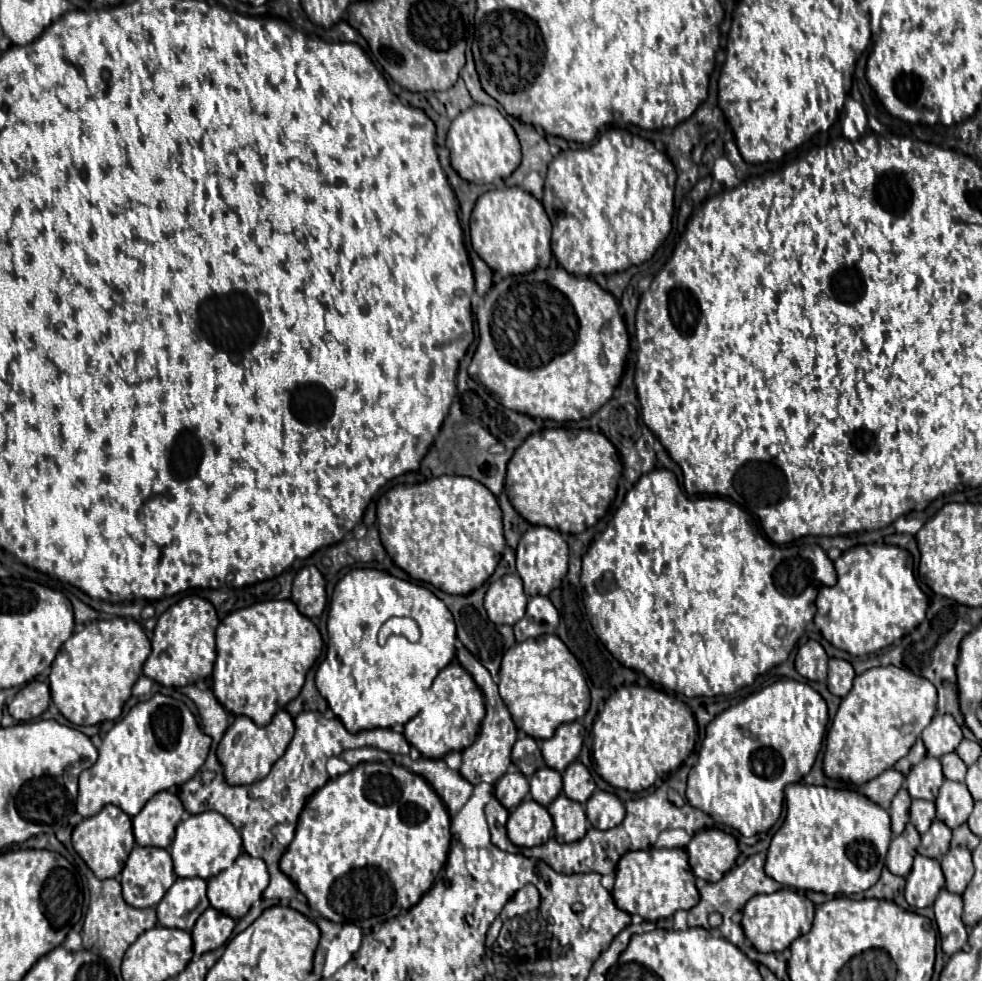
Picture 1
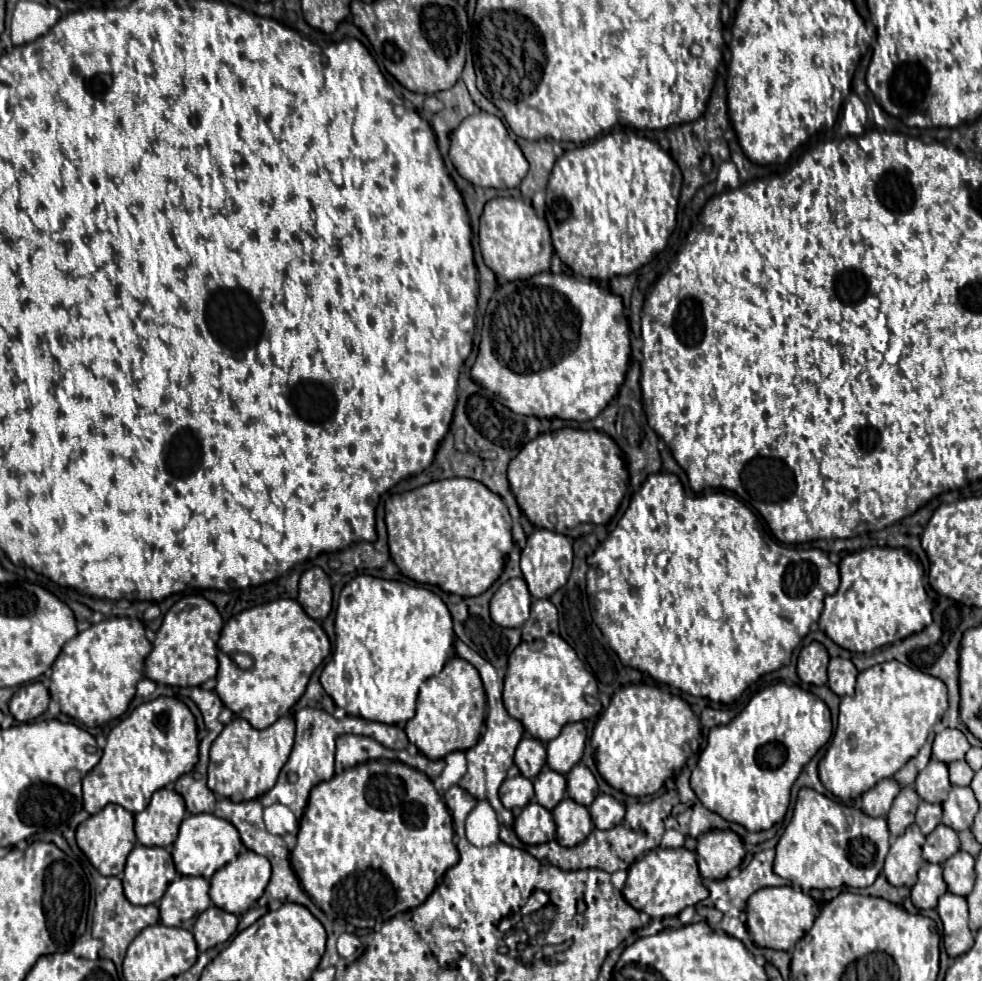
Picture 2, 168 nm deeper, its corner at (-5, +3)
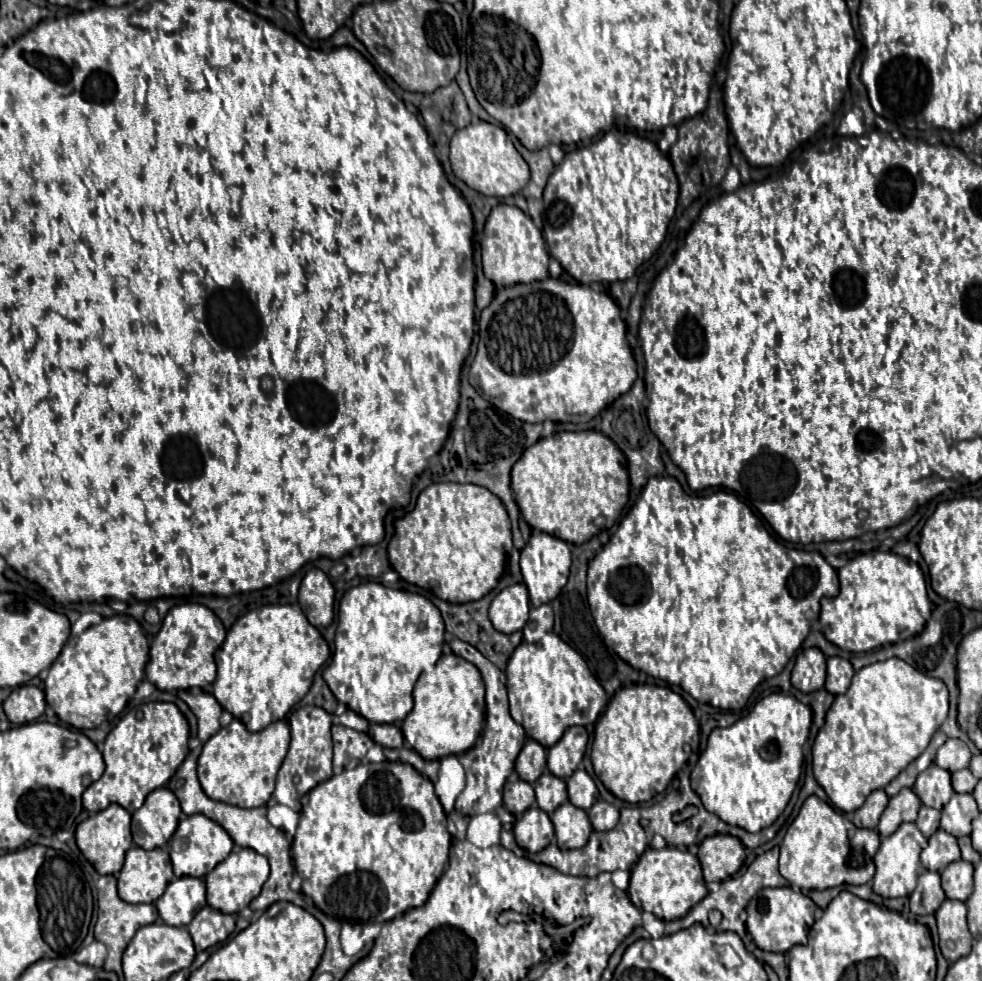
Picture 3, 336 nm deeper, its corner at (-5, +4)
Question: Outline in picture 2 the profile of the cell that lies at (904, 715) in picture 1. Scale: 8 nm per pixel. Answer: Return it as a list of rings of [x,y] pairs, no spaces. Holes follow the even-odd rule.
[[[900,661],[874,665],[858,675],[856,693],[840,703],[838,727],[818,765],[824,787],[850,801],[868,791],[880,779],[892,777],[926,743],[932,725],[948,709],[946,685]]]

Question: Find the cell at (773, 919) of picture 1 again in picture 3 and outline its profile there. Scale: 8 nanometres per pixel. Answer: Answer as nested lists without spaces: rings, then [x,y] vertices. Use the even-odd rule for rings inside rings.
[[[764,888],[760,890],[750,904],[746,906],[748,920],[746,928],[752,934],[756,946],[766,952],[788,952],[796,944],[806,944],[808,930],[814,924],[816,904],[804,896],[802,892],[794,892],[792,888]]]

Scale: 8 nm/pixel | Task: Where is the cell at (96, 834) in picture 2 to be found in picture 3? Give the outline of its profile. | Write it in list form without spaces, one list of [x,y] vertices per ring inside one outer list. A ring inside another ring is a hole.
[[[110,804],[106,810],[86,818],[76,828],[76,844],[80,852],[86,856],[86,860],[96,868],[98,874],[114,874],[124,866],[124,854],[128,848],[132,848],[132,836],[130,836],[130,814],[118,806]]]

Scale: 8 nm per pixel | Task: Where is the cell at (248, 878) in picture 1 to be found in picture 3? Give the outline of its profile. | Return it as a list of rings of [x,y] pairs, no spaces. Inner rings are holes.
[[[240,848],[234,850],[226,860],[222,860],[208,876],[206,876],[206,900],[212,908],[224,912],[224,914],[238,914],[240,910],[244,910],[250,900],[254,900],[260,890],[262,884],[268,880],[270,868],[268,868],[268,860],[250,850],[250,848]]]

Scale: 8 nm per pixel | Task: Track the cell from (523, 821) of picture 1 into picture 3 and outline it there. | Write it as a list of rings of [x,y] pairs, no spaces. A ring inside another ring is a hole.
[[[532,806],[516,822],[514,836],[518,846],[526,852],[540,852],[554,840],[554,826],[544,810]]]

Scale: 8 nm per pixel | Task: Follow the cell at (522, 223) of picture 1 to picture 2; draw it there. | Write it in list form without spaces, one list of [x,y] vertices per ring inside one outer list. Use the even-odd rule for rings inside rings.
[[[496,197],[484,205],[480,217],[480,249],[484,263],[502,282],[528,279],[548,271],[554,253],[546,219],[540,217],[530,203],[516,197]]]

